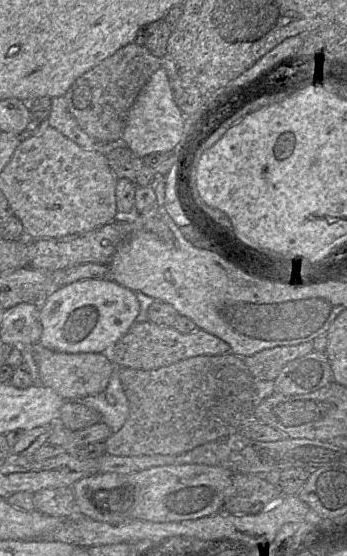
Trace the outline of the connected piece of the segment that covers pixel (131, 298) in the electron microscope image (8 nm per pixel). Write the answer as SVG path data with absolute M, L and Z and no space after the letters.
M109 278L84 279L64 285L49 294L40 304L42 334L39 344L49 350L62 353L104 353L118 341L135 323L140 304L133 290Z

